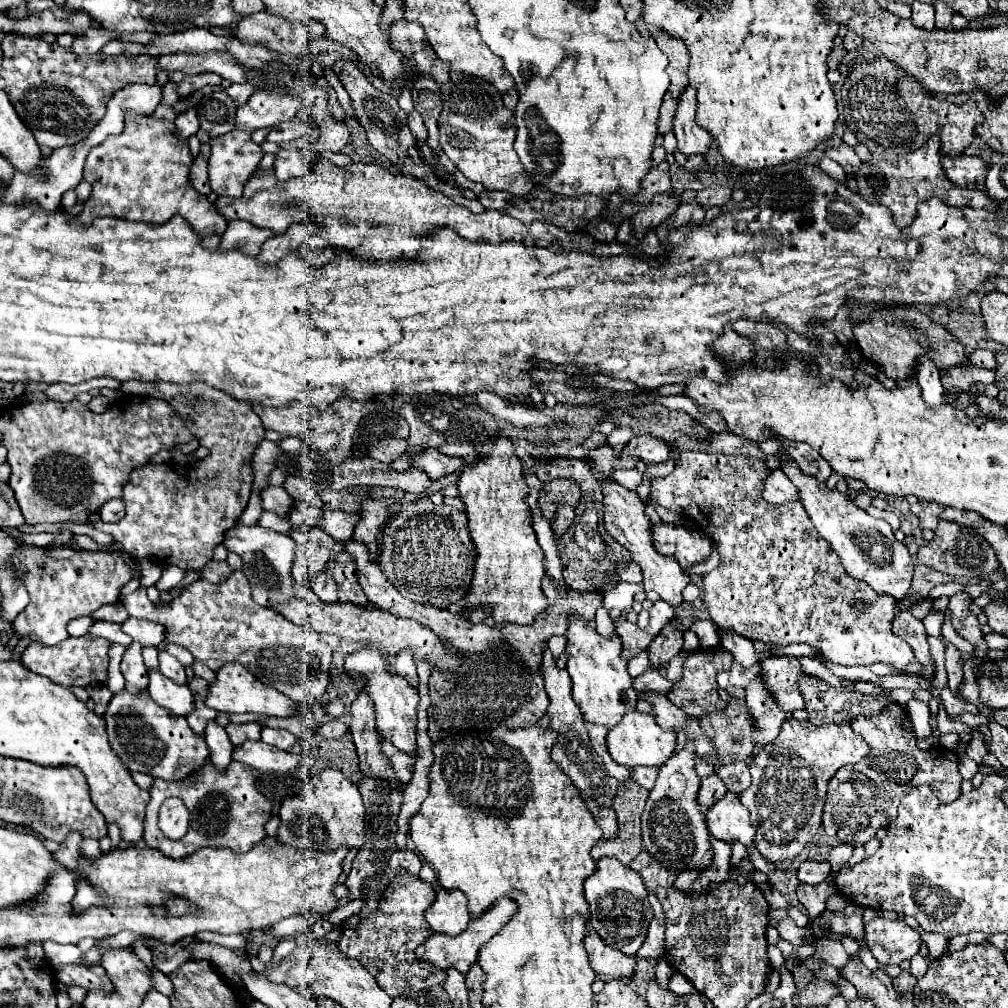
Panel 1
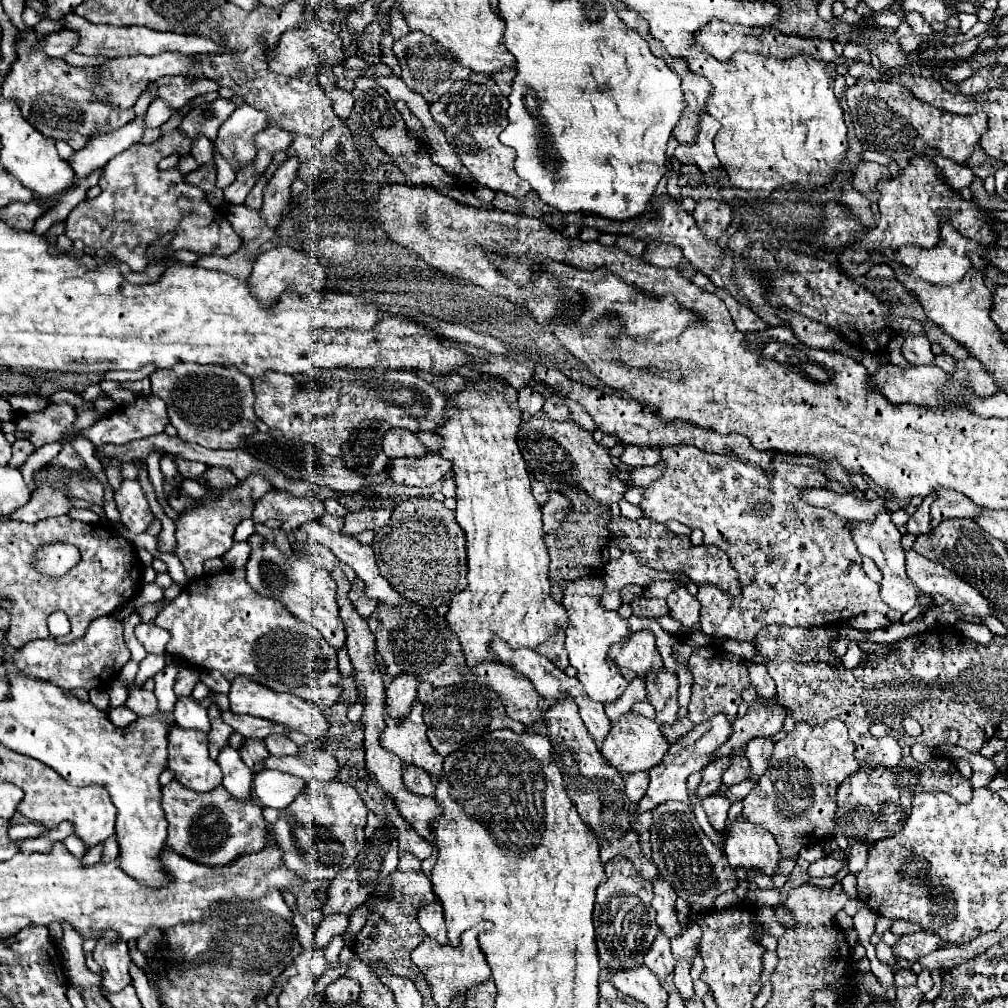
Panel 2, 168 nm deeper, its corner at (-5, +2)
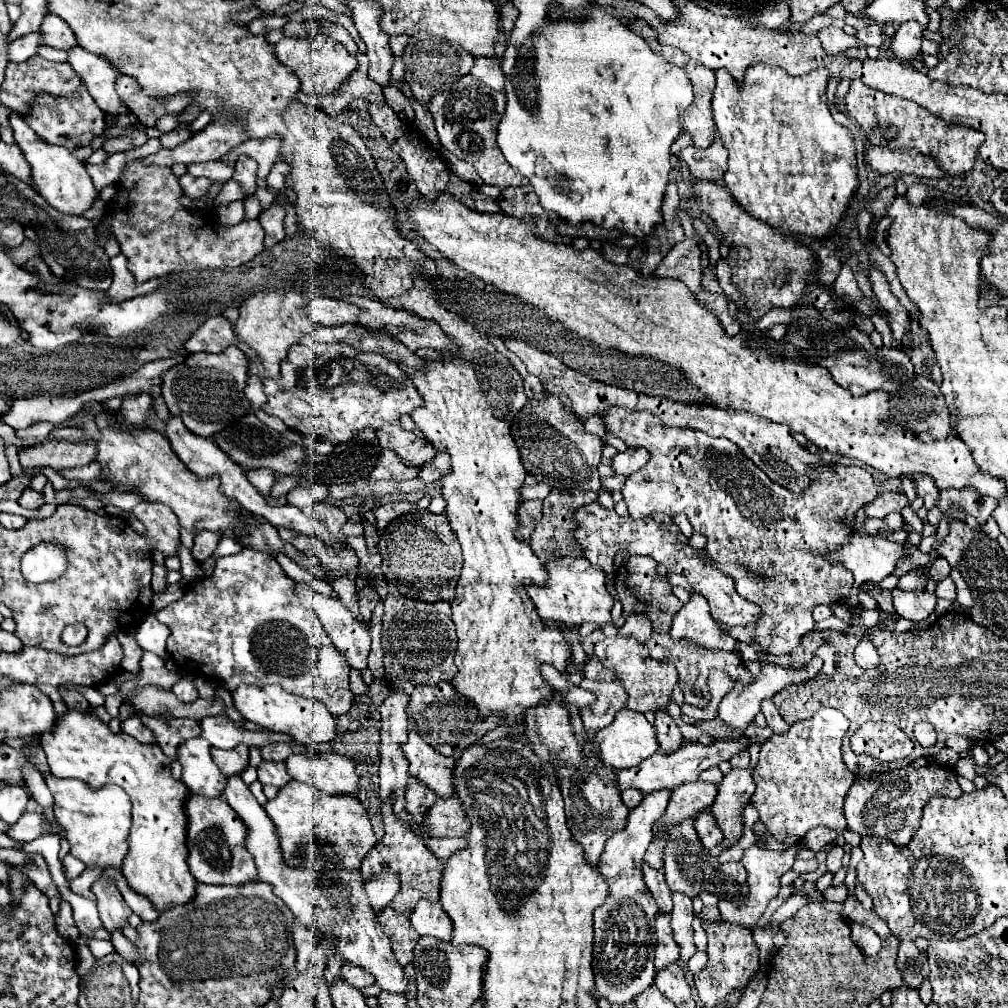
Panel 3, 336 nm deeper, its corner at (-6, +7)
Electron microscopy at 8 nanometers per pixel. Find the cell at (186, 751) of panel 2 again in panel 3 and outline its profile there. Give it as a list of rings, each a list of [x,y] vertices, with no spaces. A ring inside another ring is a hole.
[[[192,738],[178,748],[178,762],[182,764],[182,782],[200,796],[216,798],[226,788],[226,778],[214,766],[210,744],[204,738]]]

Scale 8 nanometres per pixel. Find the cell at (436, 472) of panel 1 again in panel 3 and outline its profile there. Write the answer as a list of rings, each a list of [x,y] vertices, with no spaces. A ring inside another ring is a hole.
[[[382,450],[368,480],[370,482],[374,482],[374,480],[402,482],[402,480],[412,480],[416,476],[418,476],[418,470],[410,470],[408,466],[402,466],[402,462],[398,462],[398,458],[394,458],[394,454],[390,454],[390,450]]]

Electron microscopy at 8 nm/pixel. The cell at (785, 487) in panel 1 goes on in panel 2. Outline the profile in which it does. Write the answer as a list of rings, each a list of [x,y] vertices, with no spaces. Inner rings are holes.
[[[807,487],[805,491],[799,491],[799,497],[805,503],[811,503],[813,507],[829,509],[835,515],[839,515],[843,519],[849,519],[849,521],[869,521],[869,519],[873,519],[875,515],[879,515],[885,509],[883,499],[859,501],[851,493],[837,495],[837,493],[827,491],[827,489],[811,489],[811,487]]]

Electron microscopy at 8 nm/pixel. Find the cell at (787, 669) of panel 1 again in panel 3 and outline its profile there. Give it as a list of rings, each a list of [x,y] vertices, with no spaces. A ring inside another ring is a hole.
[[[736,740],[736,742],[714,742],[712,746],[702,746],[702,744],[690,744],[686,742],[678,752],[674,754],[654,754],[650,758],[646,758],[646,762],[630,768],[630,770],[618,770],[616,776],[616,786],[618,790],[626,790],[626,788],[636,788],[644,794],[656,792],[656,790],[672,790],[680,784],[686,782],[696,782],[700,778],[700,772],[718,766],[724,760],[730,760],[734,754],[738,754],[740,750],[748,748],[748,740]]]

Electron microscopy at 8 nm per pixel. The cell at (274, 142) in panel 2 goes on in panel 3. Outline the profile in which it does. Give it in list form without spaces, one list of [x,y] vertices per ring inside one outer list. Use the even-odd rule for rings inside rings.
[[[264,138],[264,140],[246,140],[240,146],[236,146],[234,150],[230,150],[226,156],[222,156],[220,160],[224,164],[234,166],[238,162],[238,156],[248,156],[252,160],[258,162],[258,176],[260,176],[260,184],[266,182],[266,176],[270,172],[270,166],[280,158],[278,150],[280,150],[280,138]]]

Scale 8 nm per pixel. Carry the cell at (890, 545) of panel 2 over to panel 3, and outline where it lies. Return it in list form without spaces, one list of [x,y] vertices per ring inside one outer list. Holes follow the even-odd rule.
[[[898,588],[892,590],[894,596],[894,608],[896,612],[912,622],[926,620],[936,606],[936,596],[926,592],[902,592]]]

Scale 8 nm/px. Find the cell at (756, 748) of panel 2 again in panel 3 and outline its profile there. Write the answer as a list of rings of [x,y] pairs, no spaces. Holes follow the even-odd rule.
[[[750,768],[730,770],[718,786],[718,796],[710,806],[710,812],[724,834],[722,844],[726,848],[730,848],[742,838],[742,828],[744,828],[742,812],[744,806],[750,802],[754,790],[756,786]]]

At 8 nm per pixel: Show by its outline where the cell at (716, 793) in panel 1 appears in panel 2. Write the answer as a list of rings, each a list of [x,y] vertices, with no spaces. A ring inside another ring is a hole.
[[[713,793],[713,795],[705,797],[703,809],[709,815],[709,821],[715,827],[715,831],[723,831],[725,829],[729,807],[731,807],[731,801],[725,795],[721,795],[721,793]]]

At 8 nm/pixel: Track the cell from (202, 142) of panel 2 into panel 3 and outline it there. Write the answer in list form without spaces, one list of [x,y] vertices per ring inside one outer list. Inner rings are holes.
[[[212,160],[212,162],[200,162],[200,164],[190,164],[188,166],[188,174],[192,176],[204,176],[208,178],[212,184],[224,184],[232,178],[234,168],[222,164],[220,160]]]

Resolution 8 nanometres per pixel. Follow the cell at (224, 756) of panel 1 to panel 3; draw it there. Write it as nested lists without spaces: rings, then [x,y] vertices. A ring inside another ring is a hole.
[[[234,776],[234,778],[228,778],[228,786],[224,790],[224,800],[234,808],[234,812],[240,816],[240,820],[244,822],[248,834],[246,834],[246,848],[248,852],[256,858],[256,866],[258,866],[258,878],[262,882],[268,882],[272,884],[274,888],[274,894],[278,898],[284,900],[284,904],[292,910],[292,914],[308,928],[316,928],[320,932],[320,936],[330,936],[334,938],[336,942],[336,950],[344,956],[344,960],[348,960],[350,964],[356,964],[356,966],[362,966],[364,970],[368,970],[374,978],[376,978],[376,984],[382,988],[382,990],[388,990],[388,992],[396,992],[396,994],[402,994],[406,992],[408,988],[408,980],[402,972],[402,966],[396,962],[394,954],[392,954],[392,948],[390,948],[390,940],[386,938],[386,934],[382,932],[380,928],[380,922],[368,902],[368,896],[364,892],[364,878],[358,870],[328,870],[328,872],[316,872],[316,870],[302,870],[302,868],[294,868],[294,866],[288,866],[282,858],[282,848],[280,848],[280,840],[278,840],[278,834],[276,834],[276,826],[274,822],[270,820],[270,816],[264,812],[264,808],[256,802],[256,798],[252,796],[252,792],[248,790],[248,786],[242,782],[240,776]]]

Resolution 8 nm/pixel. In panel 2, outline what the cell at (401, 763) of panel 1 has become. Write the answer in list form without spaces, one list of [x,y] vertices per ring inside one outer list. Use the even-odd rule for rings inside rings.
[[[405,765],[403,781],[405,781],[405,787],[409,787],[409,791],[415,791],[417,795],[433,795],[435,791],[431,775],[415,765]]]

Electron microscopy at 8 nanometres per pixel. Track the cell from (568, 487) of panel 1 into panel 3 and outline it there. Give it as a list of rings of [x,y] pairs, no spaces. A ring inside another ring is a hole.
[[[528,500],[522,502],[518,508],[518,530],[516,536],[530,536],[534,532],[534,526],[540,522],[542,512],[542,500]]]

